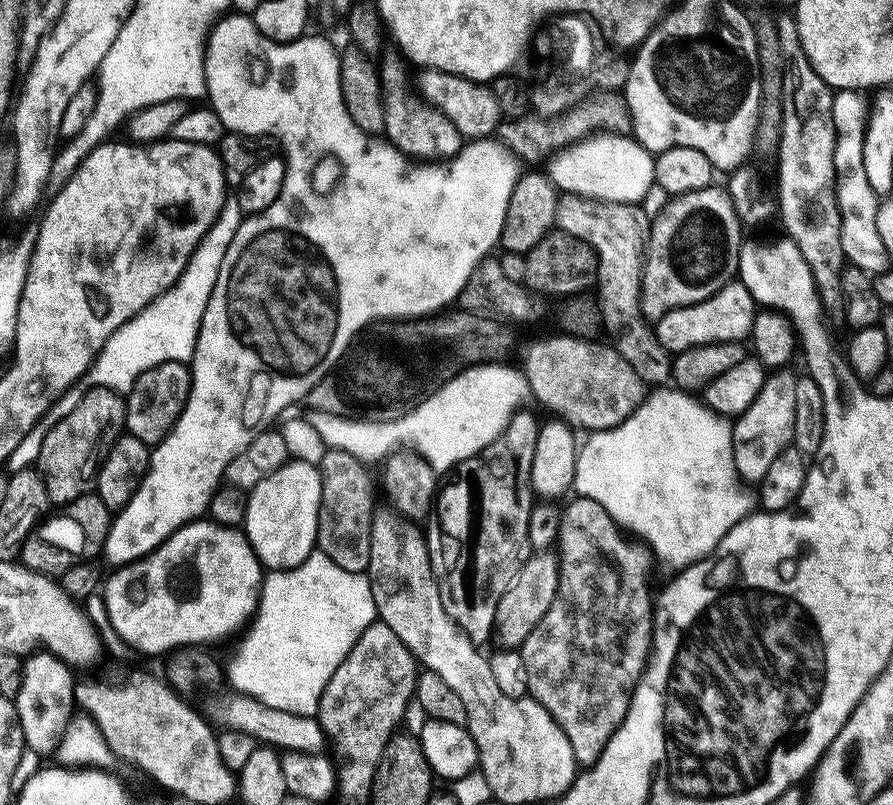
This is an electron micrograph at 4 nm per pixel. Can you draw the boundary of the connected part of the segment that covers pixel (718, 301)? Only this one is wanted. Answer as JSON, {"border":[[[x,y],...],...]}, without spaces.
{"border":[[[733,282],[702,302],[670,310],[661,320],[655,321],[656,337],[670,354],[690,350],[699,344],[717,344],[731,340],[740,342],[751,333],[757,311],[758,305],[750,290],[746,290],[744,284]]]}

